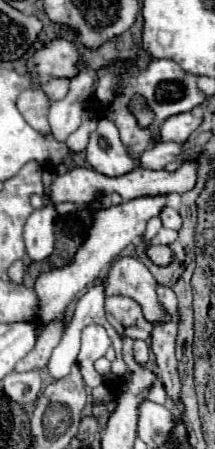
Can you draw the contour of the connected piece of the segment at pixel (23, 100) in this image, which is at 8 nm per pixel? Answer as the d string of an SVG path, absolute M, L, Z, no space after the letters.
M27 88L17 98L17 108L23 114L23 118L27 120L27 124L31 128L35 128L37 132L41 132L43 136L51 134L49 132L49 122L47 122L49 106L51 106L49 98L39 88Z

